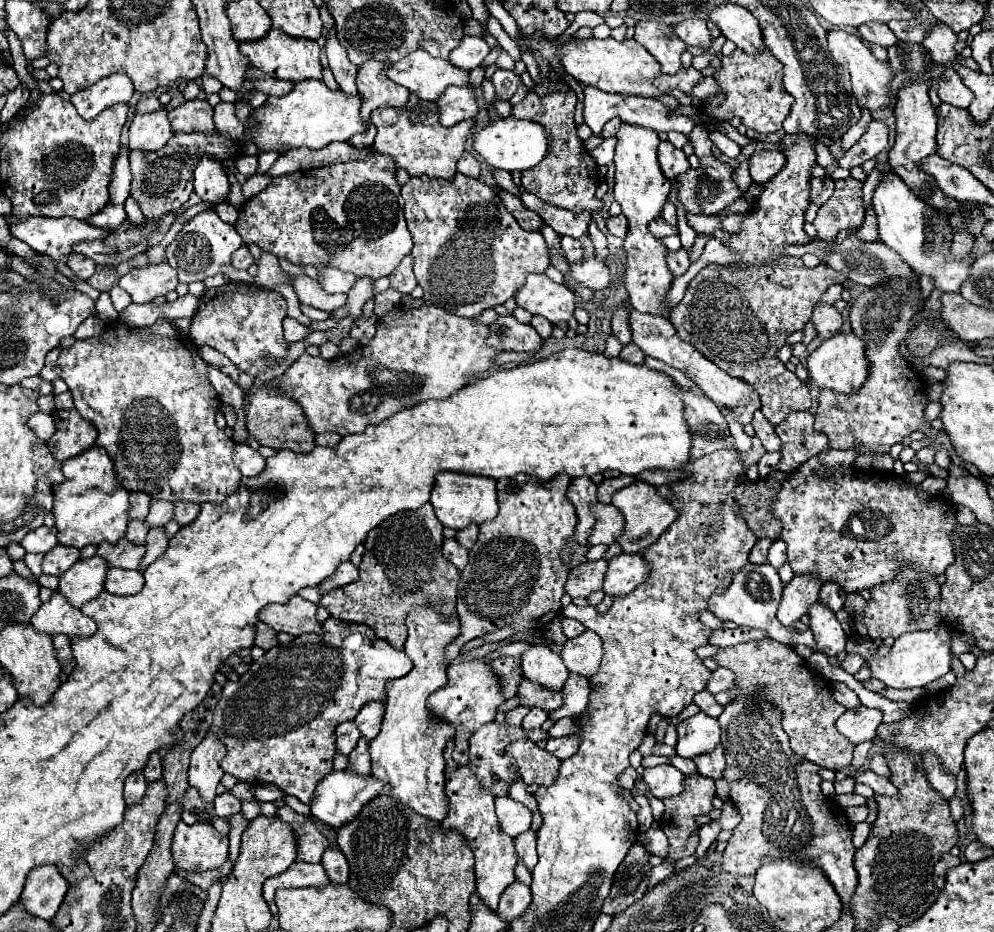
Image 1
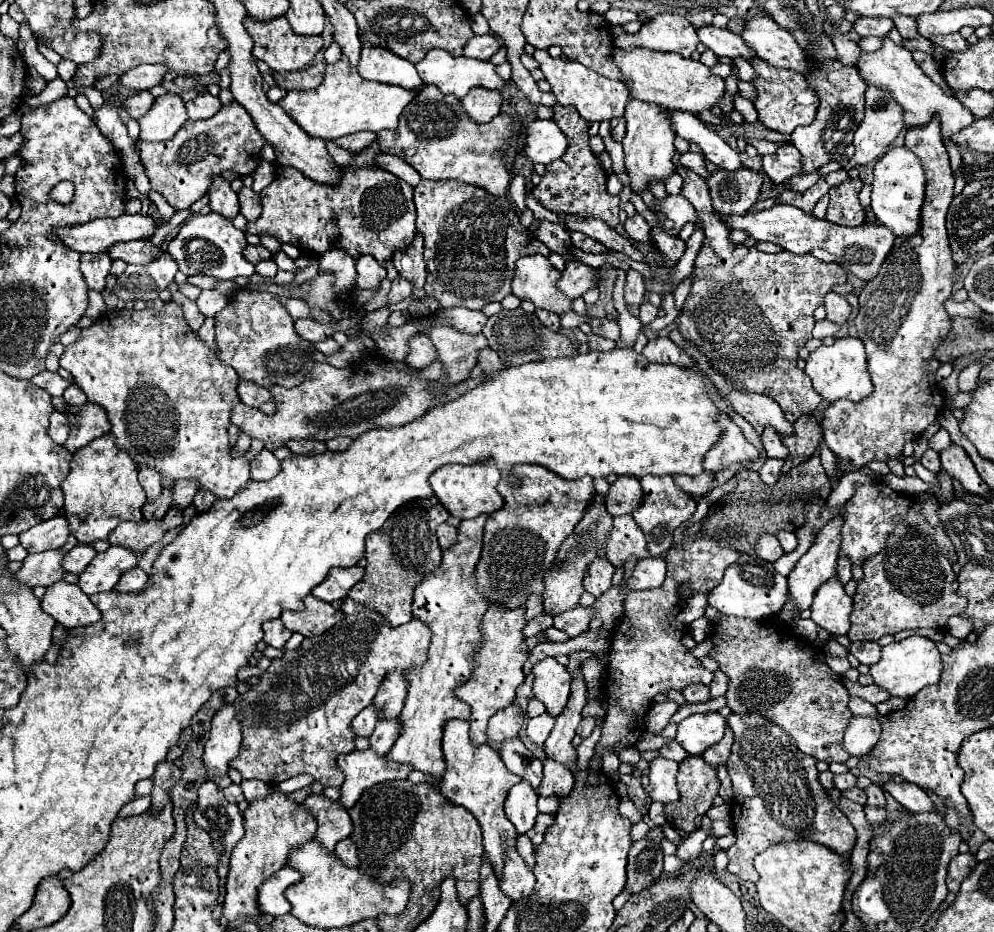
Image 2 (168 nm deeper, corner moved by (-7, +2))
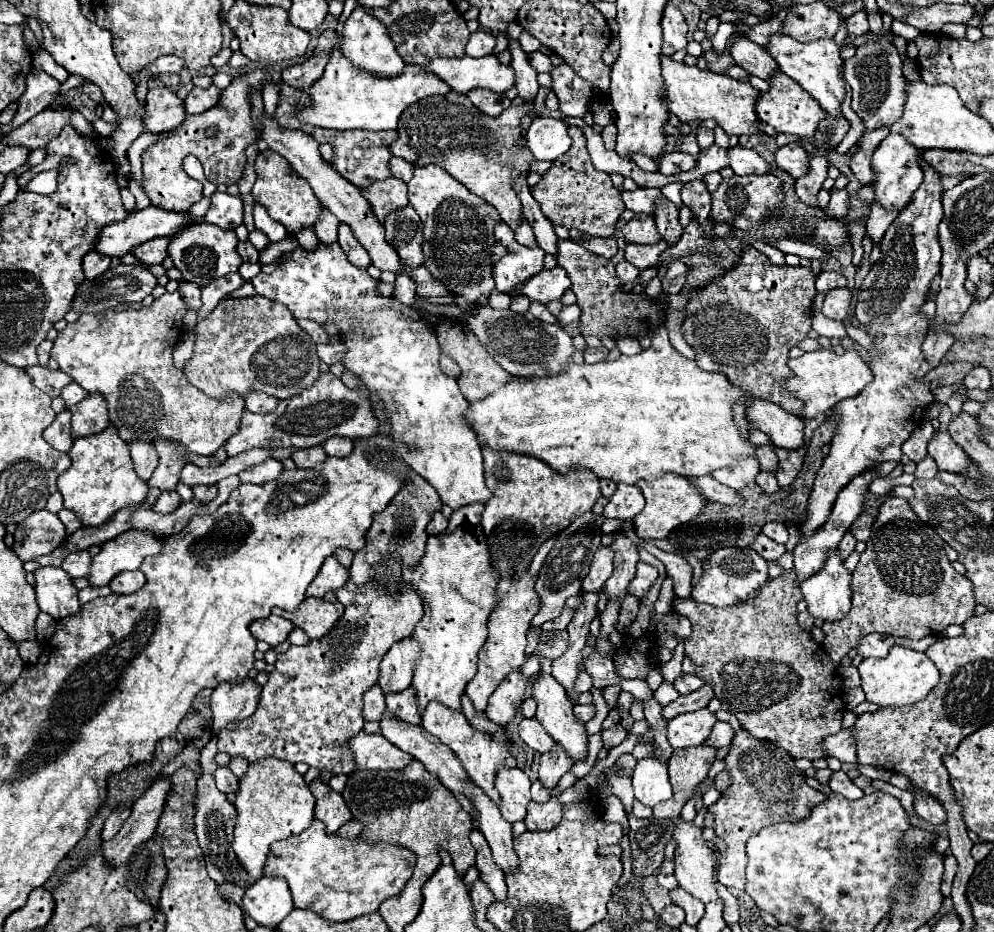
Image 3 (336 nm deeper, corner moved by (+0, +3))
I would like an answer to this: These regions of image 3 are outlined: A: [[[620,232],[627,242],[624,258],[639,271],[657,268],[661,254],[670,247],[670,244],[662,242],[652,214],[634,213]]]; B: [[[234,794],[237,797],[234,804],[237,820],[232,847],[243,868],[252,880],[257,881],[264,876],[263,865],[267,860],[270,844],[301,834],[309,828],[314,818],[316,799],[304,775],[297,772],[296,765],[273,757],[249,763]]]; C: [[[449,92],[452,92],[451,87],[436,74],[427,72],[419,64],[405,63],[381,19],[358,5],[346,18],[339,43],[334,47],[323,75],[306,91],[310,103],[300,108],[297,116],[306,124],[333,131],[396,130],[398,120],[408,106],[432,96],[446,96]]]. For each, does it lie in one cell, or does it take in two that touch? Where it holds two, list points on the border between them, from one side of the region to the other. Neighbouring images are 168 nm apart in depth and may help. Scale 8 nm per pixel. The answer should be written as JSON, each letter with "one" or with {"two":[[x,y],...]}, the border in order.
{"A":{"two":[[661,241],[654,244],[627,243]]},"B":"one","C":{"two":[[339,42],[340,51],[355,66],[375,75],[391,77],[399,73],[406,63]]}}

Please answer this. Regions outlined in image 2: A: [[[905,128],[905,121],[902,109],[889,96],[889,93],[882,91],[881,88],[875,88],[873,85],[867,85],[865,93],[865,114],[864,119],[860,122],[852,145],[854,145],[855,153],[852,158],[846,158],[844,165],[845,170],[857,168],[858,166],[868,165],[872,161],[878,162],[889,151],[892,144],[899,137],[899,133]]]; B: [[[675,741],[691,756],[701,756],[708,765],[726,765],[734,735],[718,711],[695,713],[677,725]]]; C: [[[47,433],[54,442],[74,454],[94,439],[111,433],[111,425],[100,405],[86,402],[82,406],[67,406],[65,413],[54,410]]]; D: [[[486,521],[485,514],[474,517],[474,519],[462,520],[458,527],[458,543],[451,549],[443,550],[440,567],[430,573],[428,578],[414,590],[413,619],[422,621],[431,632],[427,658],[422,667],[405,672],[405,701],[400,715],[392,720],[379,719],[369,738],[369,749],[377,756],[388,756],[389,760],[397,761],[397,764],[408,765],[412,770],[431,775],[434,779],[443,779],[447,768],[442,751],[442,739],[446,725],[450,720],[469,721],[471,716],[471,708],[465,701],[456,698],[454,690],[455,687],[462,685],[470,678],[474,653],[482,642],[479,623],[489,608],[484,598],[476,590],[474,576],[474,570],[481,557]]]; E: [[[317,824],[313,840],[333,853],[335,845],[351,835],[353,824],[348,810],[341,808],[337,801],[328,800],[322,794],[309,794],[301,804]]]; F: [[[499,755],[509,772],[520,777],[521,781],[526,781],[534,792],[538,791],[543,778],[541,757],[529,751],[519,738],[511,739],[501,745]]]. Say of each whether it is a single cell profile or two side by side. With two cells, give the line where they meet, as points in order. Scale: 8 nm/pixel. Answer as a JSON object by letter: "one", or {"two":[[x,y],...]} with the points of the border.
{"A":"one","B":{"two":[[727,727],[721,738],[712,744],[701,756]]},"C":{"two":[[65,413],[69,424],[69,431],[63,444]]},"D":{"two":[[395,719],[397,726],[396,737],[390,745],[391,747],[387,755]]},"E":"one","F":"one"}

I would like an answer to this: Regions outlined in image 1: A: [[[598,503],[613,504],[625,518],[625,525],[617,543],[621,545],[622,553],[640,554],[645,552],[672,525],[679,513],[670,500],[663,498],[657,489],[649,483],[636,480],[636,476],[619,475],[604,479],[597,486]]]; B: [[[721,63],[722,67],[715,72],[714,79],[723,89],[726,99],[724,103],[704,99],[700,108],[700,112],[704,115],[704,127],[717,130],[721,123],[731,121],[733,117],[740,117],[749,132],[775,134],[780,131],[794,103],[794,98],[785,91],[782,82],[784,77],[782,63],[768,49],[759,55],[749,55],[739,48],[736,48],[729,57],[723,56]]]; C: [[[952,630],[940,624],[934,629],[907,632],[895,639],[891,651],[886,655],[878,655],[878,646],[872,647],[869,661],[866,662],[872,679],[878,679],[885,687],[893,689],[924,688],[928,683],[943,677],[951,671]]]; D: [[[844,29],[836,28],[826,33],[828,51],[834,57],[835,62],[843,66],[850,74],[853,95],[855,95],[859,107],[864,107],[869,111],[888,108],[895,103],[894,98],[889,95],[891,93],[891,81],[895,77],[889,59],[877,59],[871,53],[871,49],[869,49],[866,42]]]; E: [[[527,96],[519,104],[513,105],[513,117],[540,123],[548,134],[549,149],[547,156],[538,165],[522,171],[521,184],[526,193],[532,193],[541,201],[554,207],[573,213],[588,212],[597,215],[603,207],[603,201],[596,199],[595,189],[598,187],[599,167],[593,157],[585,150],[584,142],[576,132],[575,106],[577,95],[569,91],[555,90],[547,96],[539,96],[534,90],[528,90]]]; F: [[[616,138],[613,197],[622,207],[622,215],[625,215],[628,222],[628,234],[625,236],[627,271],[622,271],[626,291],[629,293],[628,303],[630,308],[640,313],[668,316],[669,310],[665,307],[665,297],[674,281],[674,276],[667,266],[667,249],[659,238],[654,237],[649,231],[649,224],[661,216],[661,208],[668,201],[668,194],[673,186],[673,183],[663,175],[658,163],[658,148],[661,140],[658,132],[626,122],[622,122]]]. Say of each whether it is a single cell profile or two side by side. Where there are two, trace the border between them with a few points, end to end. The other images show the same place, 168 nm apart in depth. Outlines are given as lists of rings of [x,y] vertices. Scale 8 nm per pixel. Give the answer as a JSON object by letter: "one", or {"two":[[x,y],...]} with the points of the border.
{"A":{"two":[[635,481],[617,490],[611,496],[612,503]]},"B":"one","C":"one","D":"one","E":"one","F":"one"}

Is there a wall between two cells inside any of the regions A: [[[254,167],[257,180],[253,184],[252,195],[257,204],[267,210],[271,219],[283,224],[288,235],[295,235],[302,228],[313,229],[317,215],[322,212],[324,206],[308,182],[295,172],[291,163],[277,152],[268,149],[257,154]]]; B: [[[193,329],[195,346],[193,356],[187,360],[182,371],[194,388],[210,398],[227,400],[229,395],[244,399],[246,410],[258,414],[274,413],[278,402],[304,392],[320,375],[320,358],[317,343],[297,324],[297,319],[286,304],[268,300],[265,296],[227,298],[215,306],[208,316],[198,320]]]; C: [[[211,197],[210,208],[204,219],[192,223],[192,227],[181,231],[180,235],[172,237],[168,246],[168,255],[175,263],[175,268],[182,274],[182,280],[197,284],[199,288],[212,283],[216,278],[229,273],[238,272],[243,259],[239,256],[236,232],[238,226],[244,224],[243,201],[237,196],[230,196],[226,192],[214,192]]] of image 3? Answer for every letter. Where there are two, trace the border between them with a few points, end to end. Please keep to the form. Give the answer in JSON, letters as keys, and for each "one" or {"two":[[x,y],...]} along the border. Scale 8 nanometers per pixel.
{"A":"one","B":{"two":[[244,399],[253,390],[269,393],[279,400]]},"C":{"two":[[202,220],[218,227],[233,231]]}}

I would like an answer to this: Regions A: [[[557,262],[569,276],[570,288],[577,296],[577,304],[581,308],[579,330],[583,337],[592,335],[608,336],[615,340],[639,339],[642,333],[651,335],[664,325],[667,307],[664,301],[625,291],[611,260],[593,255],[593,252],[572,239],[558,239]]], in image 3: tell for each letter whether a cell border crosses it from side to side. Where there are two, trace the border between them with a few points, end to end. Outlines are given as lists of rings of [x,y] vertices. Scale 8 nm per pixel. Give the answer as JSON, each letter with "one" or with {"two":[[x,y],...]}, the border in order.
{"A":"one"}

